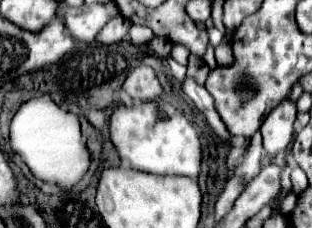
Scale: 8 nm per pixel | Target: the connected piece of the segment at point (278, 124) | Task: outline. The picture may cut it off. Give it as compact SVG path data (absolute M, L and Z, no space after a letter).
M284 99L284 103L280 103L280 107L276 107L268 119L264 119L260 131L264 139L264 151L270 159L286 153L294 135L294 121L296 105L290 99Z

